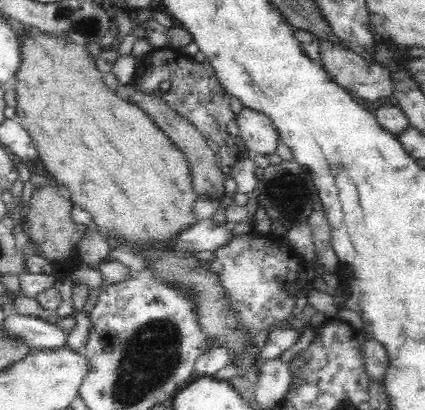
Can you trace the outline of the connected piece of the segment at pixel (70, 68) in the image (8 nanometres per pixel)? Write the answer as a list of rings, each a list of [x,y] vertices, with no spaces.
[[[34,33],[28,37],[28,41],[23,41],[24,57],[22,57],[22,67],[18,71],[18,89],[16,89],[17,96],[17,108],[16,114],[22,124],[22,128],[29,134],[31,141],[34,143],[36,148],[36,155],[41,159],[46,169],[54,177],[54,181],[59,182],[67,187],[70,191],[71,203],[80,207],[80,209],[86,211],[90,217],[92,217],[92,223],[96,225],[96,231],[106,239],[110,247],[117,247],[121,249],[127,249],[140,257],[146,267],[144,270],[148,270],[150,278],[154,282],[158,282],[160,286],[172,288],[176,292],[180,292],[182,296],[186,296],[192,304],[192,312],[194,312],[194,318],[196,318],[196,324],[202,332],[205,345],[209,349],[225,349],[228,354],[228,363],[232,362],[232,365],[243,373],[242,377],[248,377],[250,380],[255,381],[255,387],[257,388],[257,379],[261,369],[269,362],[268,359],[261,358],[261,351],[264,347],[258,347],[254,345],[255,332],[251,327],[245,327],[241,315],[231,305],[231,297],[229,291],[224,287],[222,283],[221,275],[213,269],[211,262],[208,260],[198,259],[196,252],[191,249],[181,249],[177,243],[181,238],[181,235],[196,222],[199,221],[196,215],[196,203],[198,203],[199,196],[193,190],[193,181],[191,178],[191,169],[184,152],[181,152],[176,146],[172,144],[172,141],[150,120],[150,116],[141,111],[136,105],[124,102],[116,96],[116,93],[108,88],[101,79],[101,73],[96,68],[95,61],[93,59],[93,50],[79,41],[66,40],[66,38],[50,38],[44,34]]]

